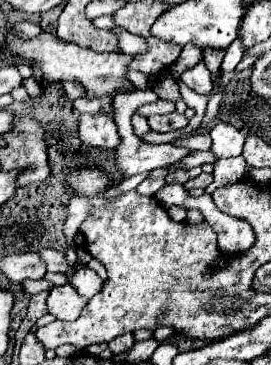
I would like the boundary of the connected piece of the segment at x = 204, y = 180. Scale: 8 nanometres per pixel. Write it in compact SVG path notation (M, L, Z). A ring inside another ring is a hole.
M203 172L201 176L197 176L197 178L191 178L191 180L185 184L185 190L193 190L193 188L207 188L211 182L213 182L213 176Z

